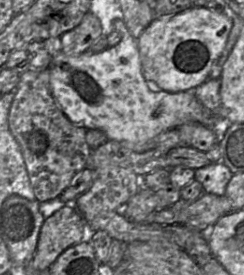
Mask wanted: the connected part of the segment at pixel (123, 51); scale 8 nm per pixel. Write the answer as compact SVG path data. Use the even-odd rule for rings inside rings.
M128 29L121 34L120 42L98 53L80 55L54 53L49 65L50 86L53 97L76 126L102 130L108 140L145 143L160 133L178 128L188 122L198 122L208 128L216 123L228 123L218 111L206 109L194 93L162 91L143 75L137 39Z

